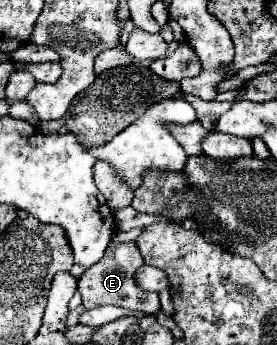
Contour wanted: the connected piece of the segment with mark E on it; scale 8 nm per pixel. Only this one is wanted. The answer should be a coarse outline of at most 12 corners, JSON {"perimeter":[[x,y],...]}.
{"perimeter":[[135,241],[109,243],[79,279],[85,309],[161,309],[135,287],[143,257]]}

